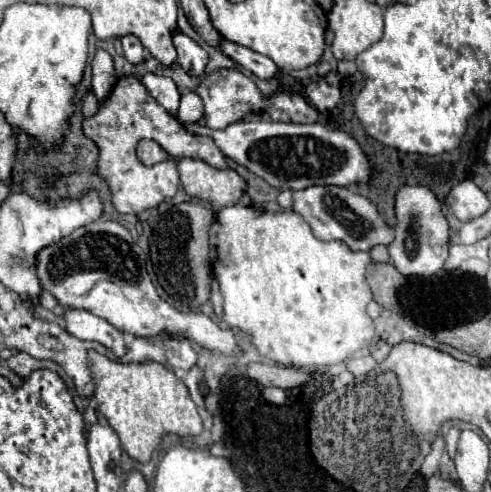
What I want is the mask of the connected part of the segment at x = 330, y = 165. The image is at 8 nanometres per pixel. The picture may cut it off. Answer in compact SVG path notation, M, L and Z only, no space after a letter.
M264 119L236 121L226 129L211 130L197 123L184 125L198 135L209 135L218 149L234 163L262 177L276 189L306 189L310 185L352 185L368 181L372 165L368 163L360 145L344 131L328 129L320 123L296 125L296 123L274 123Z

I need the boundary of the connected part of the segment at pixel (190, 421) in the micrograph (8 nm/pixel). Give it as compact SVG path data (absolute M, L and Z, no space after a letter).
M90 351L90 369L96 383L94 399L98 403L98 411L120 435L124 451L134 461L148 463L152 451L168 433L180 437L196 437L202 433L198 407L190 399L186 385L170 369L152 361L122 365L104 355L98 355L96 351Z

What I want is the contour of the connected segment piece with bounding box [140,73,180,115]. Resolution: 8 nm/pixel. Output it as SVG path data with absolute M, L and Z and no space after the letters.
M146 73L142 79L142 85L146 87L146 91L172 115L176 115L178 111L178 103L180 103L180 93L176 89L176 83L168 77L160 77L154 73Z

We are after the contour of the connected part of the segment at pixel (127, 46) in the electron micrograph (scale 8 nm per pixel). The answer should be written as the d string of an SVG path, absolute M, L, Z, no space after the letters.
M124 35L122 37L122 49L124 49L124 57L132 65L138 65L144 59L144 47L142 47L140 39L134 37L134 35Z

